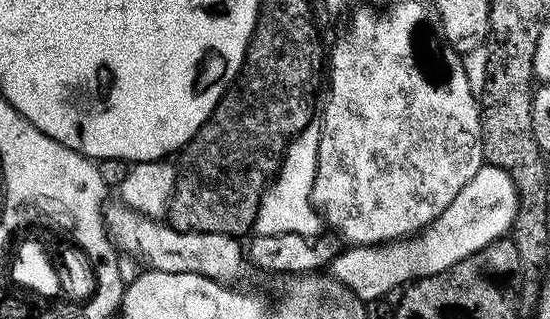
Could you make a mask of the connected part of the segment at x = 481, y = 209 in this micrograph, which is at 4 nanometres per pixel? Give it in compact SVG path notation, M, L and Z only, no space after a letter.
M483 163L480 171L460 187L460 195L456 195L456 199L452 199L452 203L448 203L448 207L444 207L439 217L425 229L405 239L387 241L385 245L343 248L328 269L363 303L385 298L394 288L397 290L420 277L443 273L493 241L503 240L513 230L517 214L518 187L513 179L500 167Z

